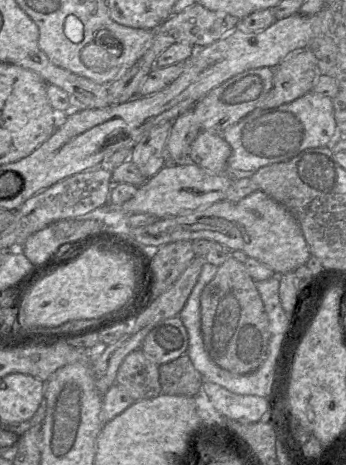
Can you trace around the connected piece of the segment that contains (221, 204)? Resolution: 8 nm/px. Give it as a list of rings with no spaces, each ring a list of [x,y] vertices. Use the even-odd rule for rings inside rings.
[[[257,190],[237,201],[219,201],[175,217],[134,227],[130,238],[149,251],[177,241],[211,240],[230,250],[240,250],[273,270],[275,275],[294,272],[311,256],[309,247],[293,215],[281,204]]]

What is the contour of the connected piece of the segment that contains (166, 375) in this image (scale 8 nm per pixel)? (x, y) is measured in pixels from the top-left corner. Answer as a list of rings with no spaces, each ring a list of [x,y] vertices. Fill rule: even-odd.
[[[185,353],[159,365],[159,382],[163,394],[195,397],[201,390],[203,377]]]

